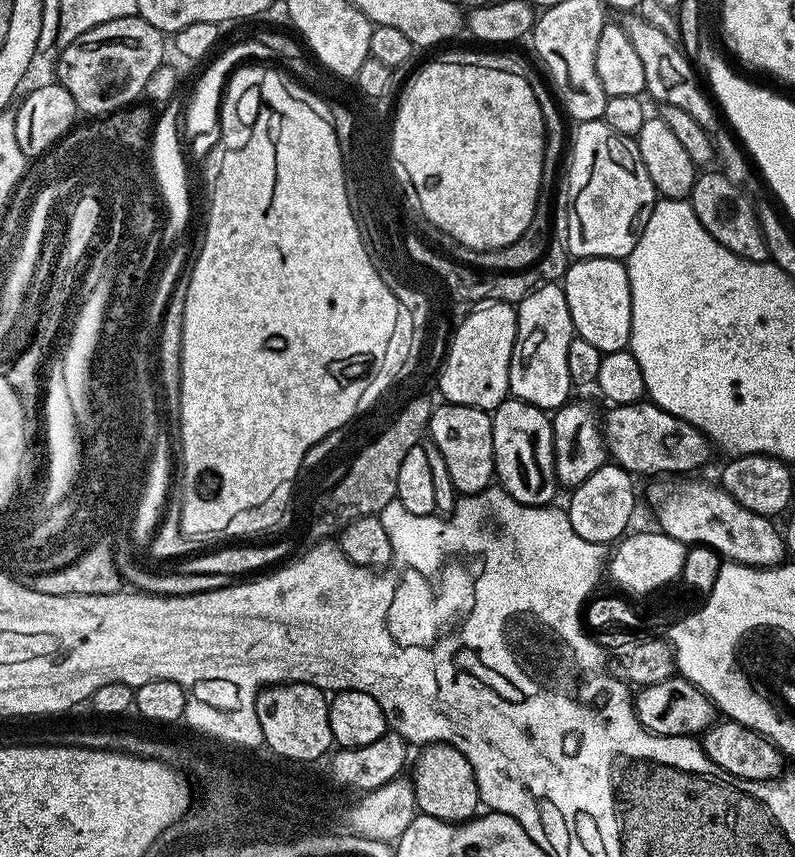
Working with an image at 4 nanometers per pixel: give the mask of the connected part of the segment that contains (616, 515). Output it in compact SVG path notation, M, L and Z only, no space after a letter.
M605 462L598 470L594 470L594 474L590 474L590 478L586 478L586 482L571 489L569 496L572 497L566 503L566 511L570 526L574 526L574 534L586 542L605 546L619 541L629 531L628 523L636 512L638 488L636 492L632 480L634 481L633 473L627 472L615 462Z

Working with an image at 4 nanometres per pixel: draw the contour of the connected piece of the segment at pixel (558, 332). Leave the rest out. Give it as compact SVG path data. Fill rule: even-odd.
M559 283L541 284L534 289L525 300L515 305L516 309L516 341L510 358L510 378L508 391L513 397L525 400L543 410L555 410L569 403L574 385L570 382L570 369L566 366L566 354L570 350L570 342L574 335L570 306L566 306L566 294Z

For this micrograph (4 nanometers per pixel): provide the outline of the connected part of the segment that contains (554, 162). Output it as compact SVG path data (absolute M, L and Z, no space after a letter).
M480 50L470 56L470 62L474 66L490 66L498 70L507 70L510 74L518 74L518 78L526 78L530 82L530 90L534 90L534 98L538 98L538 107L542 109L542 122L544 123L544 161L542 162L542 182L538 190L538 202L534 210L534 218L522 234L514 242L510 242L501 248L491 248L490 250L474 250L470 246L462 246L454 238L446 235L439 237L439 247L443 255L451 256L460 264L465 264L471 268L478 268L481 272L521 272L527 268L535 268L537 262L543 258L548 249L548 242L554 235L554 215L552 216L552 187L556 184L556 171L561 171L560 155L566 152L566 132L564 136L564 124L566 116L562 111L545 73L531 59L512 52L516 50Z

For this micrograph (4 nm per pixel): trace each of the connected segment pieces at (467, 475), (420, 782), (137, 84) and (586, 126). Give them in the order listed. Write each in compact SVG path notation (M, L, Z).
M447 402L441 405L441 408L440 405L433 407L427 435L442 452L457 493L475 496L493 483L496 471L491 436L492 417L482 408Z
M425 744L419 752L416 769L410 775L411 786L416 792L417 809L425 816L451 824L462 824L473 819L482 808L474 770L467 766L455 768L458 753L452 744Z
M139 14L102 22L59 49L55 79L68 91L70 98L74 98L81 113L89 112L92 118L107 116L144 96L150 74L165 63L164 40L165 33L150 26Z
M603 119L599 120L581 120L575 125L576 133L570 136L570 156L572 152L572 161L567 161L566 172L568 168L568 213L566 219L568 222L568 254L569 257L577 260L585 260L586 258L610 258L611 260L624 260L634 250L634 246L638 242L638 238L642 234L642 230L646 226L646 222L650 218L650 214L654 210L658 193L654 182L650 182L650 174L646 174L646 166L640 157L640 151L636 145L635 139L630 136L623 136L614 130L610 130L610 126L604 124Z

